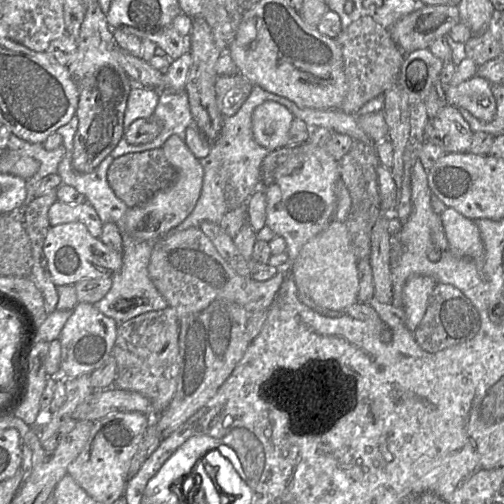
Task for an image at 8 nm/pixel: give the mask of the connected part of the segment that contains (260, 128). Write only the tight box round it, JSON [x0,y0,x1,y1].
[252,101,294,151]

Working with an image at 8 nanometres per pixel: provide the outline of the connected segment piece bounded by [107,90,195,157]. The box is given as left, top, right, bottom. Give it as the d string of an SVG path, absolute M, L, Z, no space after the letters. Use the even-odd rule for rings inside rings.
M184 90L158 91L159 101L153 114L162 123L162 130L158 136L151 142L140 145L131 145L123 137L107 157L162 148L167 139L172 135L177 135L184 141L187 128L191 124L195 124L186 92Z

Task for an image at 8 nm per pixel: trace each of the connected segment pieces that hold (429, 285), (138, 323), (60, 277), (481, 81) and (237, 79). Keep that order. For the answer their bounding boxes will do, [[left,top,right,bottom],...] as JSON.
[[402,275,436,332],[113,307,179,417],[43,222,123,286],[445,75,497,122],[215,74,253,117]]

